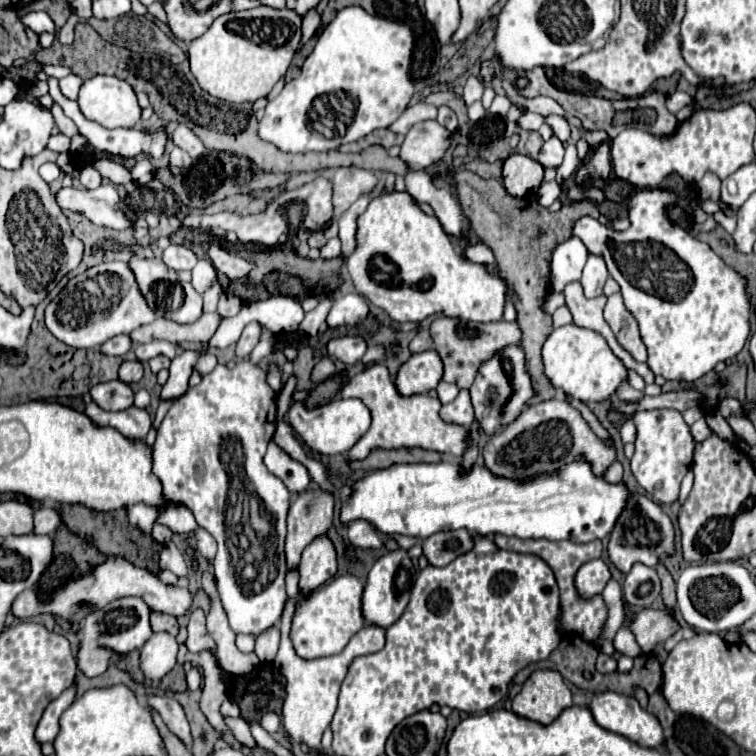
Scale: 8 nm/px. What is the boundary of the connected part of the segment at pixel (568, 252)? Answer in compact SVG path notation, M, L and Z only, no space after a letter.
M576 236L562 242L554 248L552 254L552 286L556 292L562 292L566 284L578 282L582 276L582 268L588 260L586 246Z

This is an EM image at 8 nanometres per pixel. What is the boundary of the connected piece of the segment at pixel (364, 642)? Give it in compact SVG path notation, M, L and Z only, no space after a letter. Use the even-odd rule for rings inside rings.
M288 570L285 577L287 600L280 617L280 650L278 650L278 656L274 660L274 662L280 662L280 672L286 678L286 698L282 704L282 724L294 742L306 744L310 748L320 748L322 734L330 726L330 720L336 712L338 690L340 690L340 684L346 676L346 668L350 666L350 660L354 660L356 656L374 654L374 652L382 650L386 644L386 630L380 626L366 624L360 632L356 632L352 636L352 640L348 642L348 646L340 654L324 656L324 658L312 658L312 660L300 658L294 652L289 636L295 604L298 600L298 582L298 570Z

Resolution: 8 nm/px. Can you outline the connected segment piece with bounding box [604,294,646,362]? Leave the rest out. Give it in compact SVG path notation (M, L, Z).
M620 294L608 296L606 308L604 308L604 318L610 324L612 332L616 334L618 342L638 360L646 362L646 346L642 344L642 338L638 336L638 322L630 312L626 312L626 306L622 304Z

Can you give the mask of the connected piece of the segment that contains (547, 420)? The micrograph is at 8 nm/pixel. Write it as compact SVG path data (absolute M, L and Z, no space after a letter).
M564 396L532 404L514 424L510 424L510 428L498 436L492 436L484 446L484 464L496 476L522 478L532 476L534 472L554 472L554 468L560 468L562 464L578 458L590 460L594 472L602 476L606 468L616 460L616 448L598 438L582 414L570 406Z

